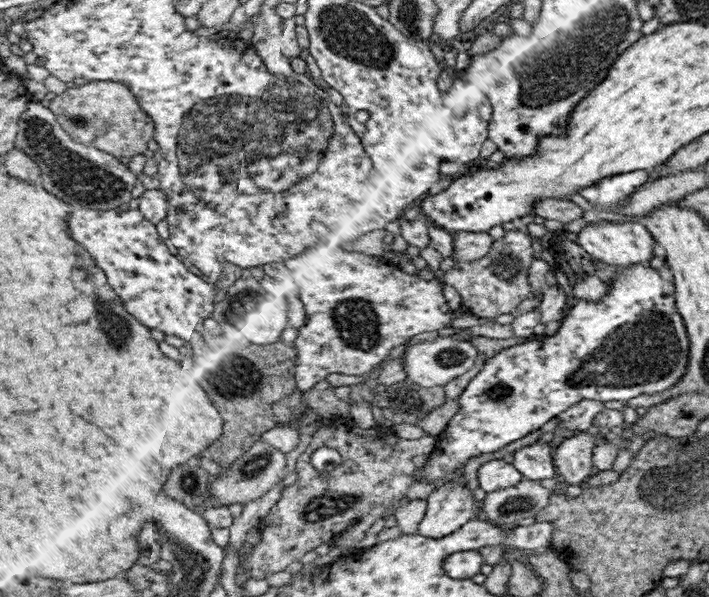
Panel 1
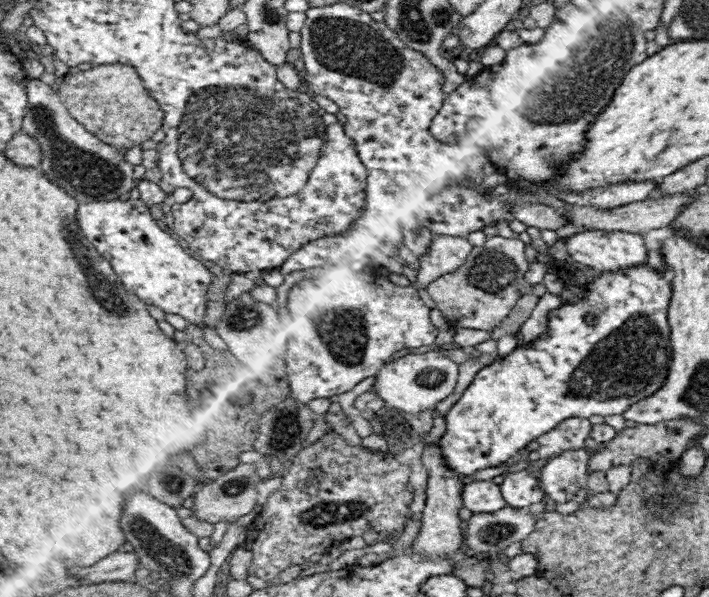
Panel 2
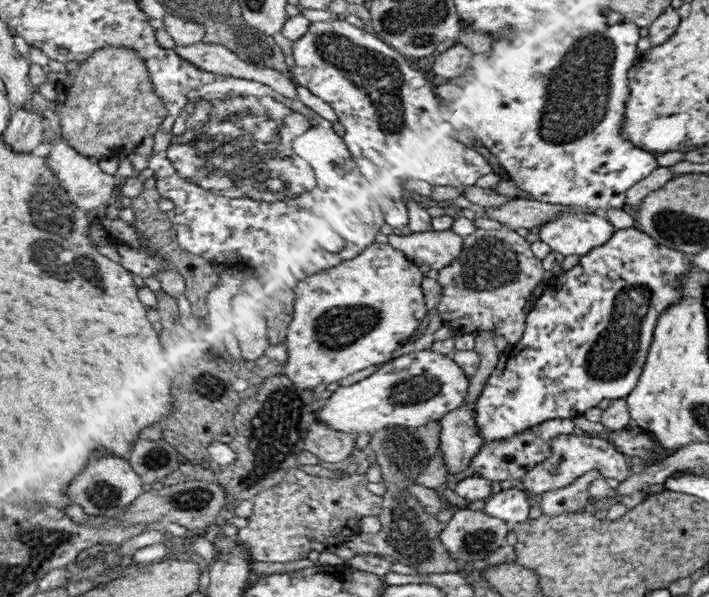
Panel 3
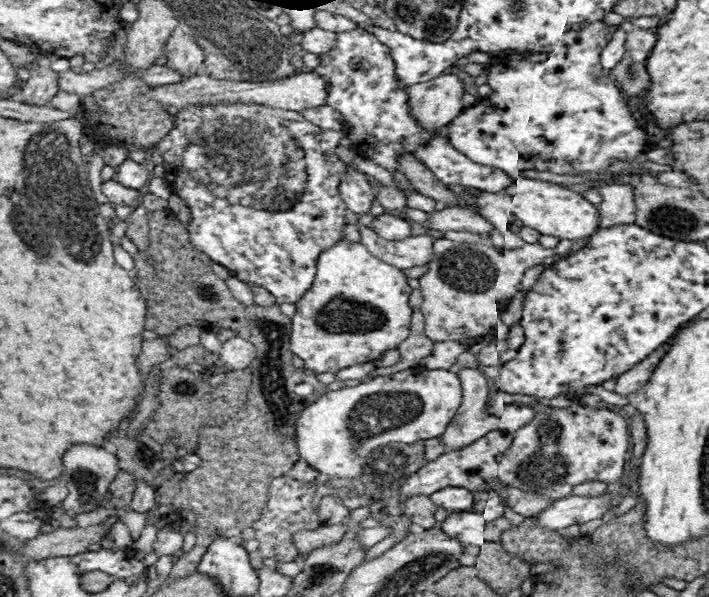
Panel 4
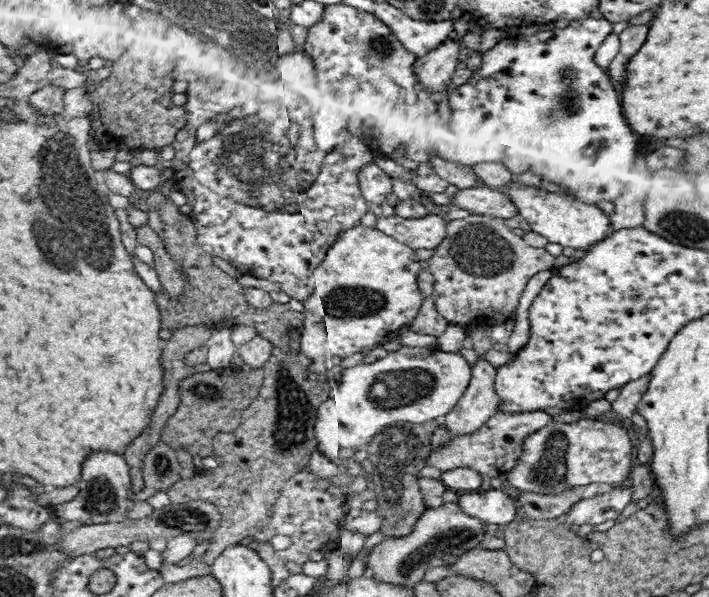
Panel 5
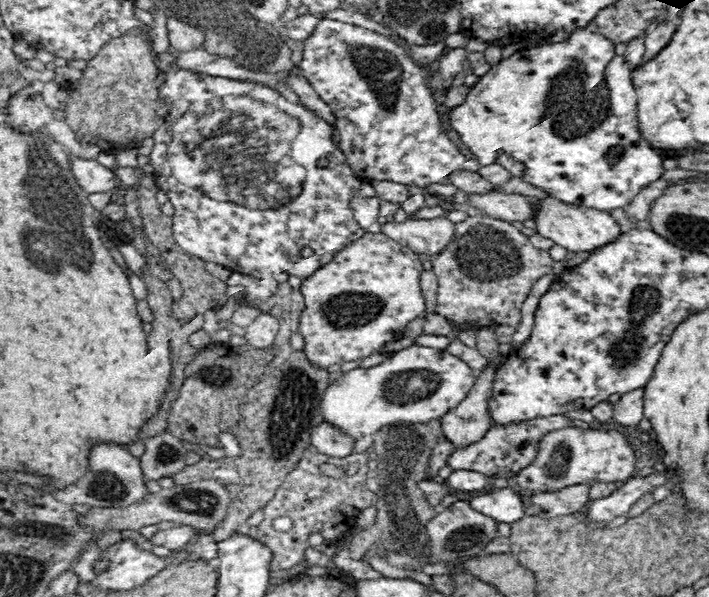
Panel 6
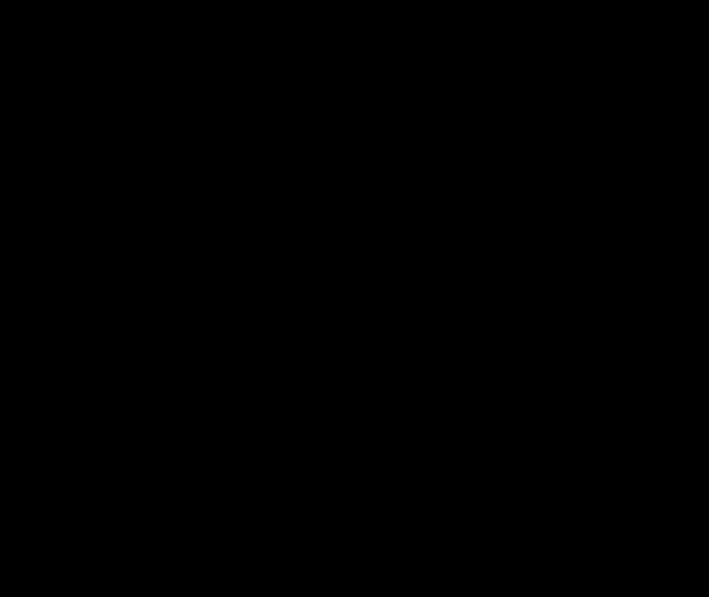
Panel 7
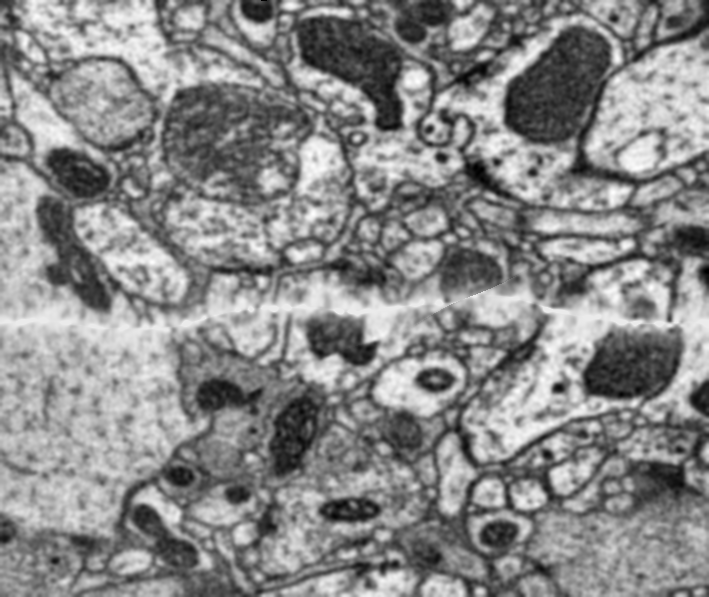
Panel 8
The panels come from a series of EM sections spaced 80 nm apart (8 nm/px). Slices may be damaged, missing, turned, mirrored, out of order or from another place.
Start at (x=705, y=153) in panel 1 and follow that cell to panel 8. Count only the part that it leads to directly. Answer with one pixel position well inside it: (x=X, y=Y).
(x=666, y=185)

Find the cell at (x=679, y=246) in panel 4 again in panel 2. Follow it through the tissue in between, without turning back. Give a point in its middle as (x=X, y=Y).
(x=574, y=370)

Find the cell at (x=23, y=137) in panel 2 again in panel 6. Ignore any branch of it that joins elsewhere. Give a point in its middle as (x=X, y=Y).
(x=29, y=114)

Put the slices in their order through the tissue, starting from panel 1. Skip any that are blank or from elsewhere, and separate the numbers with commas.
1, 2, 8, 3, 6, 5, 4

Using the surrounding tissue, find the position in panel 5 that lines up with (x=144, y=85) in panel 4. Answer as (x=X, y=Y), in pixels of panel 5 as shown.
(x=156, y=83)

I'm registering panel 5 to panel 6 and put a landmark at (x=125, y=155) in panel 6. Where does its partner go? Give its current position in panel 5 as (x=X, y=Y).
(x=144, y=160)

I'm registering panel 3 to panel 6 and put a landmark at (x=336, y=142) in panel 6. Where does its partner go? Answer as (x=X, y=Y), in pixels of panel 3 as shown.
(x=341, y=142)

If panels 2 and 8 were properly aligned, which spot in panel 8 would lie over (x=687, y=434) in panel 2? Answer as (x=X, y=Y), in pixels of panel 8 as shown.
(x=699, y=435)

